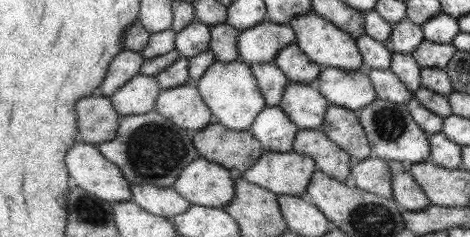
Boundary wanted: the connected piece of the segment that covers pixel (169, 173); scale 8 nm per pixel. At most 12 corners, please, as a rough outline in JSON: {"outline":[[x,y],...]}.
{"outline":[[155,110],[96,147],[131,184],[171,187],[199,158]]}

